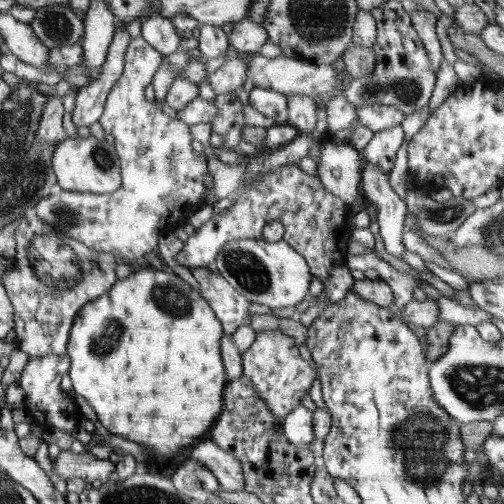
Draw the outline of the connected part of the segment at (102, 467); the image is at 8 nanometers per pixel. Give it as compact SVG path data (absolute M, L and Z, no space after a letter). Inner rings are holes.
M61 451L52 458L56 473L66 481L70 478L82 478L88 485L106 483L116 465L110 459L97 459L91 452L72 453Z

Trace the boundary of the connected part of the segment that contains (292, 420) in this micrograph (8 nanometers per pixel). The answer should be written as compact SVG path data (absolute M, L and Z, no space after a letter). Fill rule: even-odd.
M302 404L295 406L282 418L281 430L287 441L296 448L309 447L315 439L313 412Z

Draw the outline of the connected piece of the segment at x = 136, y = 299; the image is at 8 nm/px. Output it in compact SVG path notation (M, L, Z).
M144 267L132 271L128 277L118 279L113 287L99 296L96 300L86 304L82 310L78 311L73 320L70 338L67 342L67 355L70 359L68 376L72 380L73 390L88 401L98 420L109 430L110 435L121 436L132 442L142 442L148 450L154 452L156 458L150 458L152 463L156 462L160 467L165 464L164 458L174 458L178 456L184 448L190 448L196 440L209 437L209 430L214 426L215 420L223 407L224 387L228 383L225 375L225 368L221 359L221 340L223 327L220 320L210 309L208 301L201 290L194 289L188 282L184 281L179 275L169 270L158 270L152 267Z

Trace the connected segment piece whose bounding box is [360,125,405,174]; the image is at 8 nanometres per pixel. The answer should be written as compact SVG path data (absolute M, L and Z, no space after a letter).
M401 125L379 131L360 152L362 157L378 170L390 172L394 166L396 152L404 144L405 133Z

